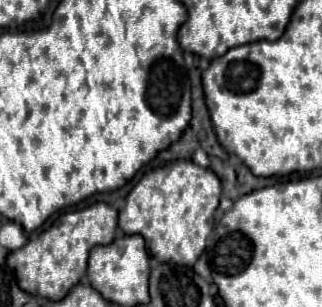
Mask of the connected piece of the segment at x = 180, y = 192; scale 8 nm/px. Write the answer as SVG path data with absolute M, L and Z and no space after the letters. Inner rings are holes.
M178 160L164 168L154 168L152 172L144 174L144 178L132 188L126 198L124 210L120 210L118 226L124 234L140 234L144 236L150 256L160 264L180 264L180 266L194 266L194 262L204 254L208 238L214 230L214 214L220 204L220 180L210 168L202 168L188 160Z

